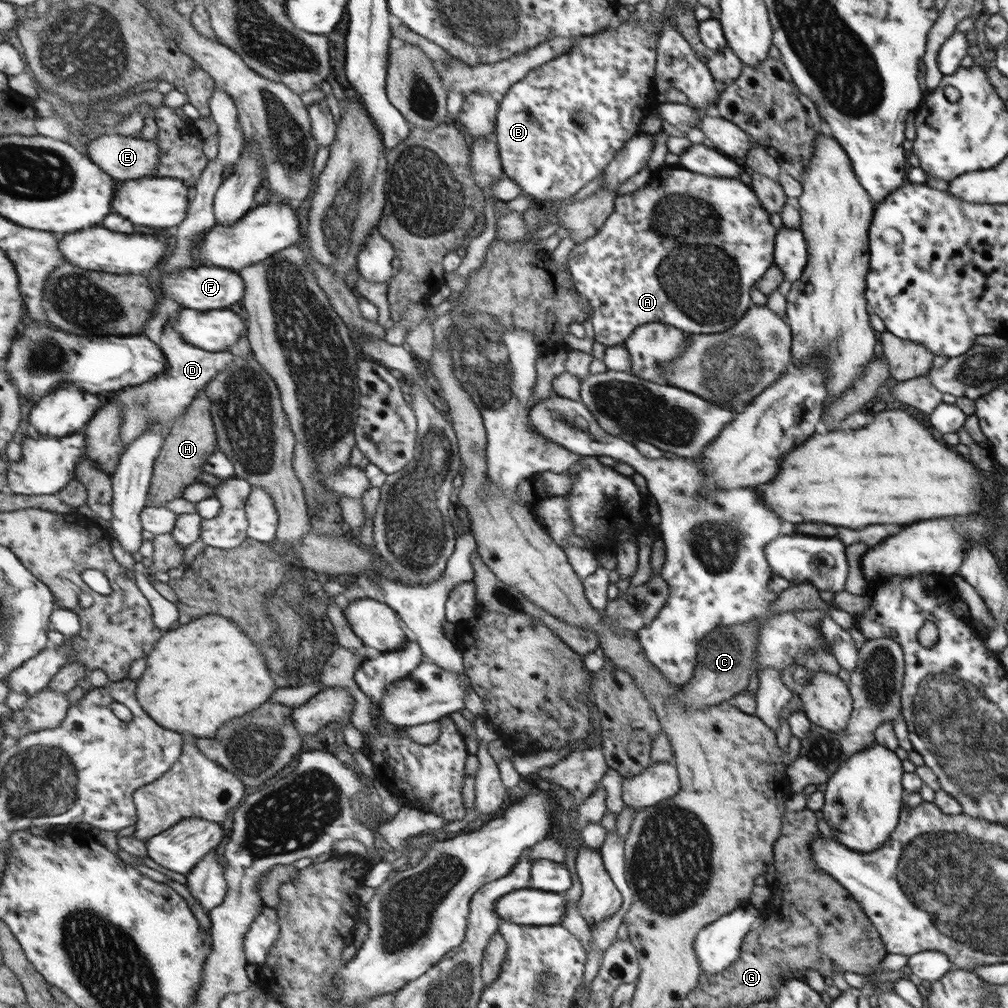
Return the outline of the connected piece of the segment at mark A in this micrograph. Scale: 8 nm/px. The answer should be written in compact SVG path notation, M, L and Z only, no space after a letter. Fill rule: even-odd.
M680 166L653 170L651 179L644 186L629 195L615 198L612 214L604 221L596 236L576 243L569 251L567 269L574 276L574 289L593 307L595 341L606 347L620 345L638 327L650 323L668 324L691 335L716 335L732 329L749 311L752 286L760 282L764 272L768 272L776 260L776 230L768 218L770 216L762 208L757 193L740 178L704 176ZM702 210L714 212L714 216L706 220L700 216ZM654 224L658 226L656 230L652 230ZM704 224L712 224L714 232L698 230Z

